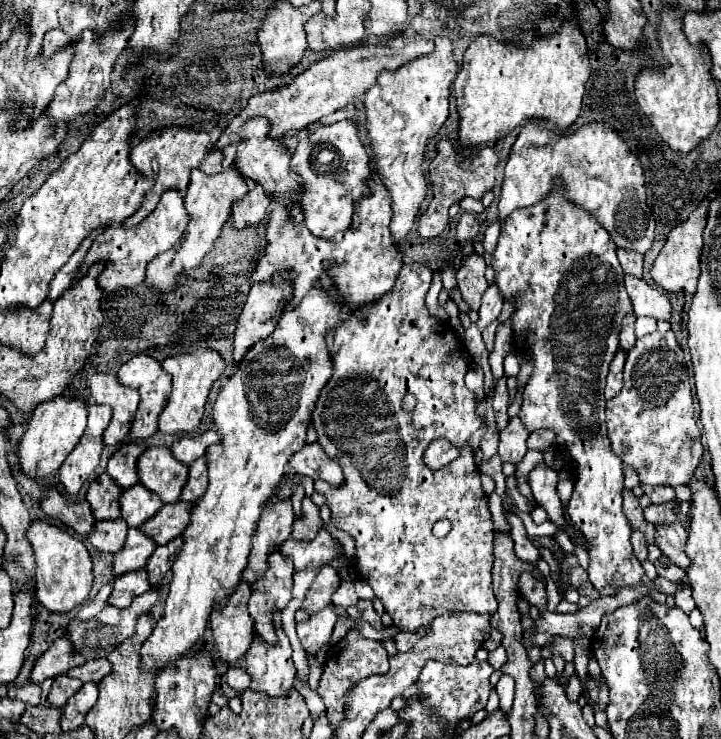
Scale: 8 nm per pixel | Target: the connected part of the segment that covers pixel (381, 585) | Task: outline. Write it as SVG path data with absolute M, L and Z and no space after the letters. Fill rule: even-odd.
M405 264L389 294L361 312L355 312L345 324L329 330L327 346L335 374L321 390L311 416L319 436L317 442L341 464L345 474L343 486L333 488L331 484L315 482L315 490L325 496L333 526L355 540L357 554L353 568L357 578L373 588L375 596L393 618L393 624L403 632L427 626L445 612L471 610L477 614L493 614L497 610L491 590L493 522L488 495L481 488L479 470L467 448L467 438L481 426L481 418L475 414L473 394L463 382L471 358L461 350L455 332L429 314L425 294L431 286L431 278L433 272L425 264ZM407 392L417 398L417 406L411 412L401 408L401 400ZM437 438L457 444L463 454L445 468L429 470L423 462L423 454ZM441 518L449 518L453 524L445 538L437 538L431 532L433 524Z

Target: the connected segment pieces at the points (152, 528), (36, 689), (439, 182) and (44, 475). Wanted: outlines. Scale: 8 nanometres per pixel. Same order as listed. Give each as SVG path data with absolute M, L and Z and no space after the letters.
M177 500L173 504L165 504L141 530L149 534L157 544L165 544L177 536L183 534L185 526L189 524L189 510L193 504L187 504L187 510L183 510L183 500Z
M21 684L15 688L15 698L27 704L39 704L39 696L41 696L39 684Z
M441 138L437 144L437 158L429 164L429 182L433 190L433 198L425 214L419 218L417 232L423 238L437 238L443 234L447 228L449 220L449 206L453 202L459 202L465 196L481 198L485 192L489 192L495 184L495 164L497 164L497 154L491 146L485 146L481 150L475 150L477 154L471 156L459 156L455 154L455 144L447 138Z
M57 396L49 402L43 402L35 408L27 432L23 434L19 446L17 446L17 458L21 472L37 482L47 482L61 464L65 462L65 456L73 446L81 440L87 426L87 406L81 400L71 400L67 396Z

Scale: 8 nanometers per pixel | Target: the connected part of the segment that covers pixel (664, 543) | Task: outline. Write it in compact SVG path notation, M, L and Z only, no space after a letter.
M675 522L675 524L659 524L657 526L655 544L679 568L685 568L685 564L689 564L689 556L685 552L687 530L683 528L681 522Z

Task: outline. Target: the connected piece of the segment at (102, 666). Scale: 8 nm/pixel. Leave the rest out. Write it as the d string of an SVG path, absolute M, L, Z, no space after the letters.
M95 658L95 660L87 660L83 666L73 668L67 672L67 676L71 678L79 678L83 682L99 682L103 680L107 674L113 672L113 666L109 664L107 658Z

